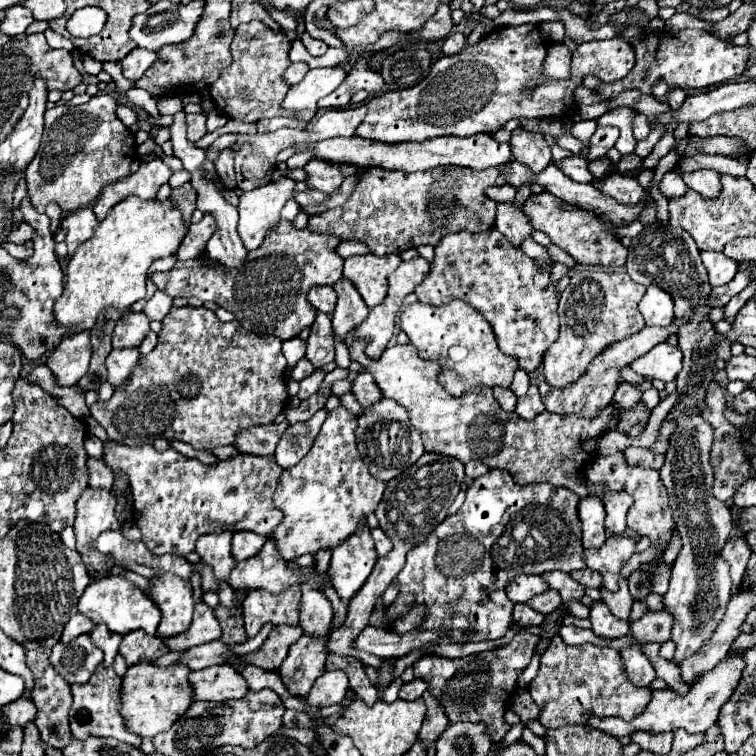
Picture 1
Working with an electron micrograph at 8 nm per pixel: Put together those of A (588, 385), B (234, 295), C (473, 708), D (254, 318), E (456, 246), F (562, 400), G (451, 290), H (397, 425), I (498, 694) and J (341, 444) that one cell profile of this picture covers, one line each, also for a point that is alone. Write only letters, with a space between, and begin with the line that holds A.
A F
B D
C I
E G
H
J

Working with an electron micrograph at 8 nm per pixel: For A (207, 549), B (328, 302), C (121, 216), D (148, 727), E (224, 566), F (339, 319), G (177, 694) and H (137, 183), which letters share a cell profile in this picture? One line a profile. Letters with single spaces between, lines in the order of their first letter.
A E
B
C
D G
F
H

